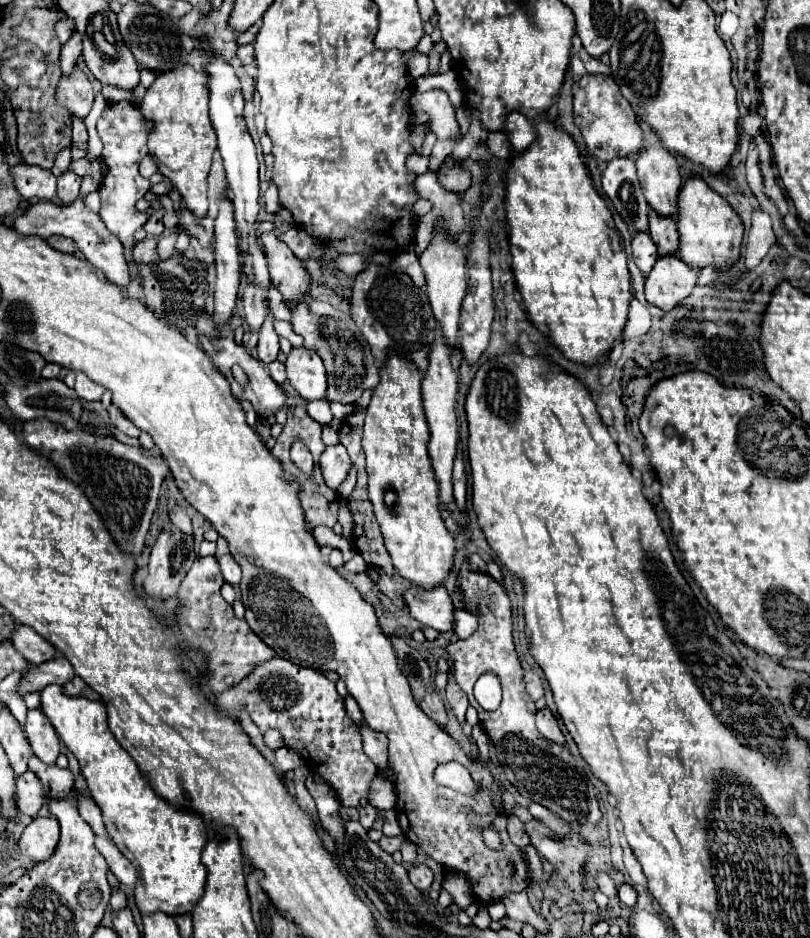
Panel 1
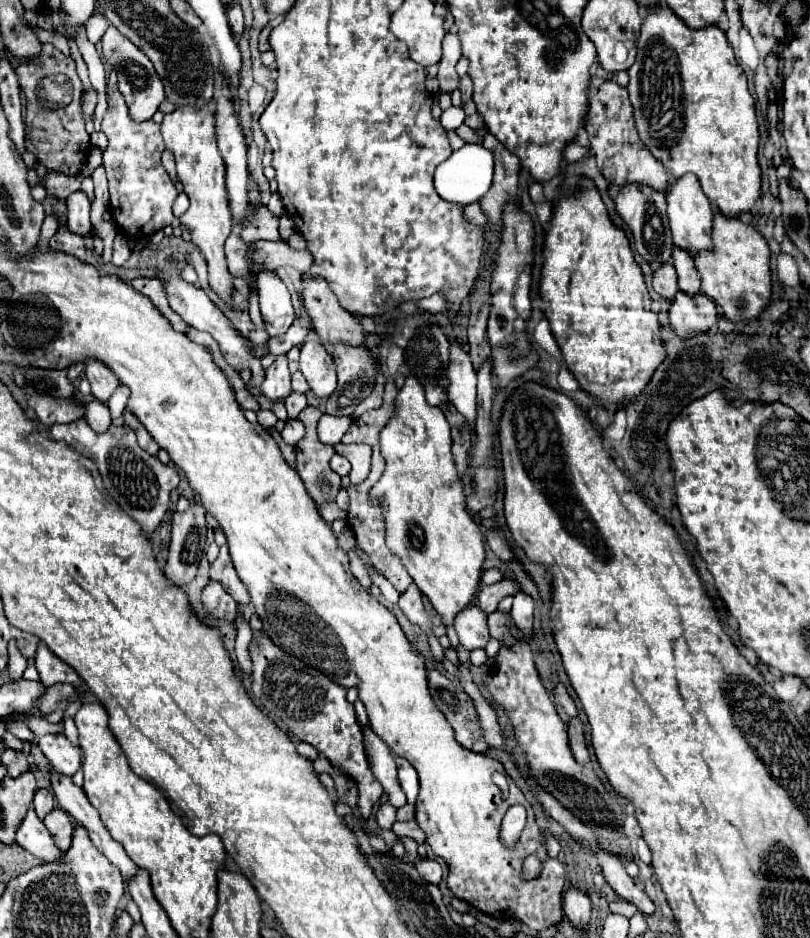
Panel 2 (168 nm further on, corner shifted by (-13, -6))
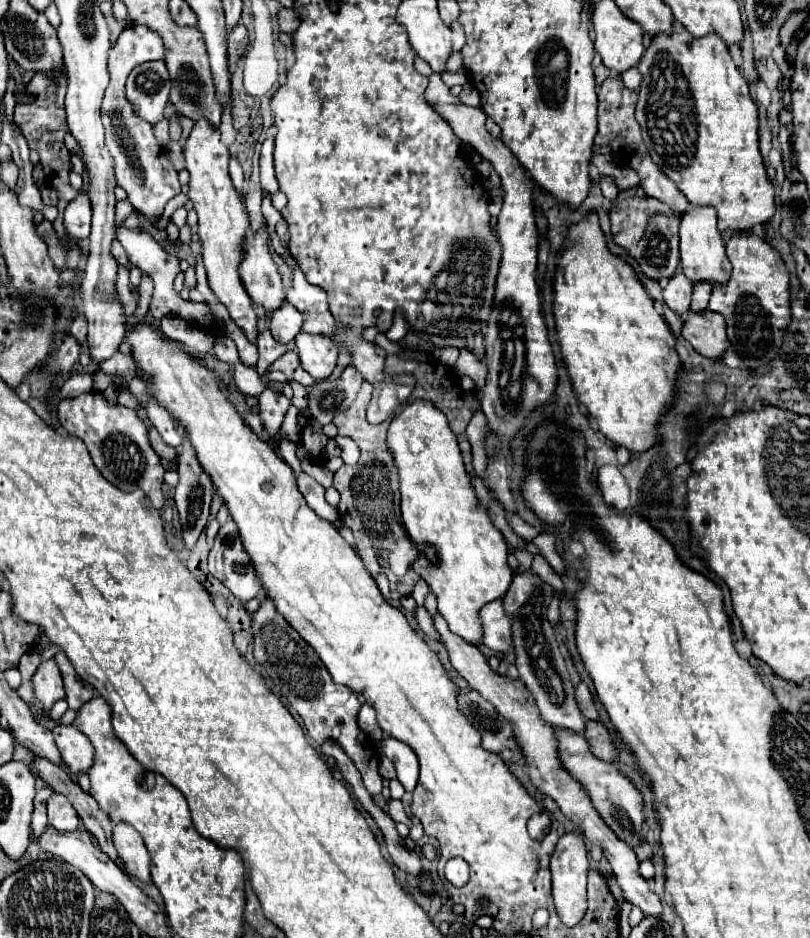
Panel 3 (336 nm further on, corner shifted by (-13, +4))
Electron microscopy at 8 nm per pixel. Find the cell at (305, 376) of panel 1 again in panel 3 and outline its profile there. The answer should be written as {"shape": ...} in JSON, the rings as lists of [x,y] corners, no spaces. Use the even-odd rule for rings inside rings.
{"shape":[[[300,333],[296,337],[296,351],[302,367],[316,379],[324,381],[332,375],[338,361],[338,347],[328,335]]]}

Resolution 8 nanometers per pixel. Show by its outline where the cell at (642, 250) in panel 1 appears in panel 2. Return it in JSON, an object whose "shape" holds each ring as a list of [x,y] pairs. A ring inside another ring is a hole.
{"shape":[[[670,263],[668,265],[660,265],[654,271],[652,285],[654,285],[654,291],[660,297],[664,297],[668,301],[674,301],[674,297],[678,293],[678,283],[676,283],[676,271],[674,271],[674,267]]]}

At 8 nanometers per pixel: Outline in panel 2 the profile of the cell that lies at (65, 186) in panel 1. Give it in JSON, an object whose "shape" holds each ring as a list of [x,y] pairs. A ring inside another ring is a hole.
{"shape":[[[74,191],[68,199],[68,229],[76,235],[86,235],[92,229],[90,223],[90,199],[82,191]]]}

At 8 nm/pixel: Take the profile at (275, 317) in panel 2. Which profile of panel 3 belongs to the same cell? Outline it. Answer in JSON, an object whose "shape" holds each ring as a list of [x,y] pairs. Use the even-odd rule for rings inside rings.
{"shape":[[[282,301],[282,305],[278,309],[272,309],[268,313],[270,313],[270,331],[272,331],[276,341],[288,343],[300,333],[300,329],[302,329],[302,315],[288,301]]]}

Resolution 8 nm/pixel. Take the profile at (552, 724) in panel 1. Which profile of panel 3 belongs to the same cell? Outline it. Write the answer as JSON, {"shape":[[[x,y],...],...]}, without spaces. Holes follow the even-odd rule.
{"shape":[[[586,721],[584,735],[586,735],[586,741],[588,741],[588,745],[590,745],[590,751],[592,751],[598,759],[604,759],[604,761],[614,759],[616,747],[614,747],[614,743],[612,743],[612,737],[610,737],[608,729],[606,729],[602,723],[598,723],[598,721]]]}

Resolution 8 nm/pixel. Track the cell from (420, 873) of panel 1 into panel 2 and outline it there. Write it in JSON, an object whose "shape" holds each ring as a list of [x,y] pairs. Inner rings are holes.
{"shape":[[[418,859],[416,863],[414,863],[414,867],[418,869],[418,873],[422,875],[422,879],[426,879],[426,881],[430,881],[430,883],[440,883],[440,879],[442,879],[442,869],[440,869],[440,865],[438,865],[438,861],[434,861],[434,859]]]}

